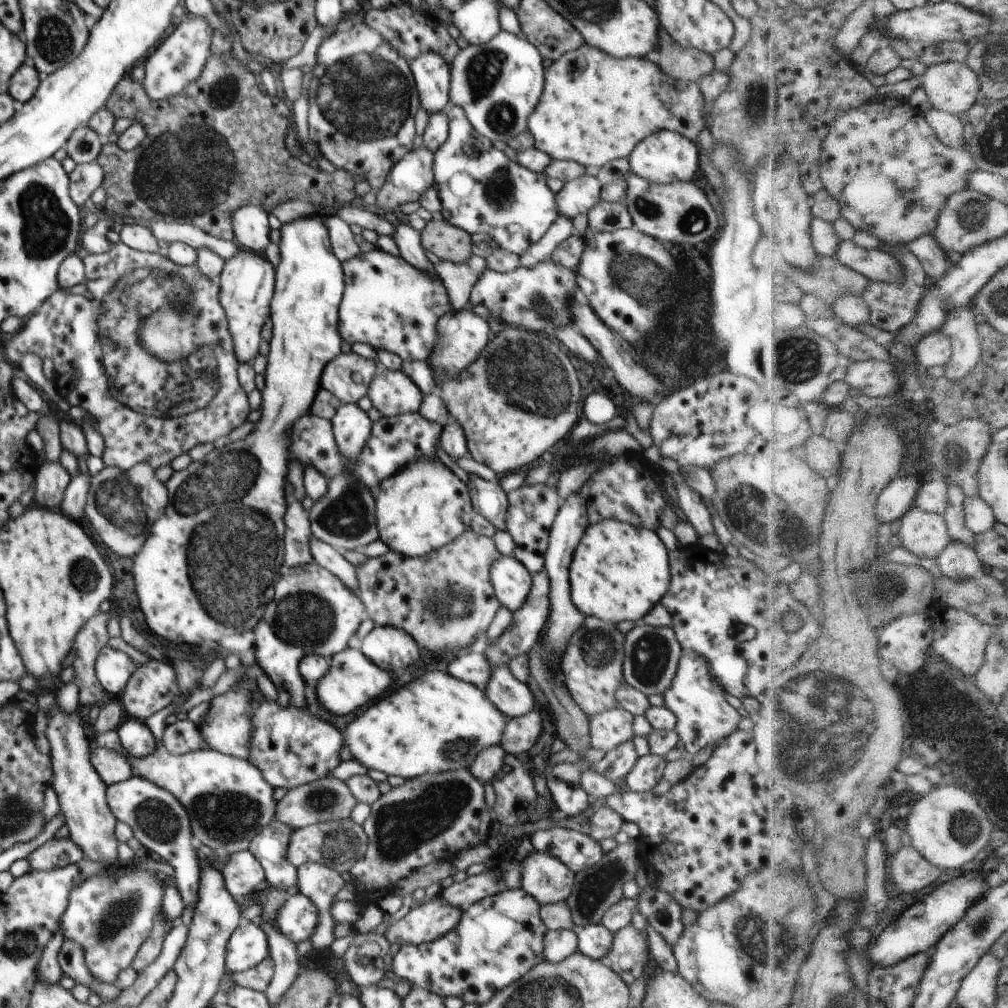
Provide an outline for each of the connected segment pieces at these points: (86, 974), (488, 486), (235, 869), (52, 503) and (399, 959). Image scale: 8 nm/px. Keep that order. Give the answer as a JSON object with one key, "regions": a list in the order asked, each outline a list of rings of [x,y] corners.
{"regions":[[[[64,940],[58,953],[58,964],[64,976],[72,978],[77,984],[88,987],[97,980],[87,967],[84,951],[74,941]]],[[[469,474],[467,487],[473,510],[487,518],[497,530],[504,531],[509,500],[500,483]]],[[[249,850],[230,855],[221,873],[228,892],[235,899],[244,899],[266,885],[265,870]]],[[[43,462],[36,472],[34,482],[34,505],[53,511],[59,510],[64,491],[72,477],[60,462]]],[[[514,889],[483,898],[461,914],[454,930],[427,944],[402,945],[393,956],[396,980],[406,980],[410,986],[426,989],[439,997],[460,997],[465,1005],[486,1004],[498,991],[522,978],[535,964],[545,960],[543,938],[547,926],[539,915],[539,902],[524,889]]]]}

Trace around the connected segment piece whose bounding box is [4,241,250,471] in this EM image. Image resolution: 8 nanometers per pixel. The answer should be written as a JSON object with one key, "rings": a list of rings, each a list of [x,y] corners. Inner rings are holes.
{"rings":[[[122,241],[113,244],[108,252],[99,255],[87,255],[83,258],[83,263],[85,266],[84,283],[88,287],[88,294],[75,295],[68,293],[67,289],[62,288],[53,292],[53,294],[45,300],[45,303],[37,308],[34,314],[24,319],[22,328],[16,332],[10,340],[4,343],[4,359],[8,360],[14,367],[17,367],[22,356],[28,353],[36,354],[36,356],[39,356],[41,359],[50,358],[50,360],[53,360],[55,368],[53,381],[59,395],[71,407],[82,406],[87,414],[95,421],[95,427],[104,439],[105,449],[101,458],[106,467],[118,467],[121,468],[122,471],[129,471],[130,468],[140,461],[150,462],[154,469],[161,465],[170,465],[176,456],[180,456],[185,452],[188,453],[193,446],[197,444],[213,443],[215,440],[218,440],[218,438],[222,438],[222,436],[228,436],[234,428],[238,428],[238,426],[247,421],[250,406],[248,404],[247,392],[242,388],[237,377],[237,368],[240,362],[235,355],[233,338],[229,331],[225,310],[222,308],[219,301],[219,281],[207,279],[196,264],[180,266],[172,262],[168,257],[160,255],[160,253],[139,251],[126,246]],[[139,312],[144,317],[154,312],[154,314],[150,316],[150,324],[142,324],[142,328],[140,328]],[[98,324],[100,324],[100,330],[102,330],[100,334],[102,334],[102,342],[104,342],[104,356],[106,356],[106,358],[104,358],[104,366],[102,366],[102,344],[100,344]],[[138,328],[140,328],[140,334],[142,334],[142,336],[140,336],[140,342],[138,342],[138,338],[136,338],[136,330],[138,330]],[[140,344],[142,344],[152,356],[156,356],[156,358],[162,360],[162,362],[174,362],[174,360],[178,360],[178,362],[174,362],[174,366],[170,366],[170,374],[168,374],[168,364],[162,364],[162,368],[160,368],[158,360],[152,358],[144,348],[140,348]]]}

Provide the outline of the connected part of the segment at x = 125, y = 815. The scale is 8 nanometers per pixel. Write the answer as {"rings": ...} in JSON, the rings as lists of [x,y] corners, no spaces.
{"rings":[[[131,776],[107,787],[106,800],[118,821],[133,828],[136,837],[147,851],[156,852],[175,870],[176,887],[186,907],[195,907],[198,900],[200,858],[191,831],[186,809],[173,794],[144,777]]]}

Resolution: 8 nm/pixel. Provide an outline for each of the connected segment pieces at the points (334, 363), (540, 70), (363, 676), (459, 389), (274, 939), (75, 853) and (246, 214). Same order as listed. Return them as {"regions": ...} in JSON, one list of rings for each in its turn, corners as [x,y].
{"regions":[[[[340,353],[323,370],[321,386],[333,392],[342,403],[357,403],[367,395],[380,363],[356,353]]],[[[500,31],[492,40],[479,45],[459,49],[451,67],[450,104],[464,109],[467,119],[476,132],[487,139],[511,144],[517,136],[528,129],[527,118],[536,108],[545,81],[545,68],[540,51],[524,36]]],[[[346,647],[328,661],[328,672],[316,683],[315,692],[317,701],[336,716],[358,712],[366,704],[374,703],[390,683],[398,678],[394,673],[378,668],[360,649]]],[[[511,326],[494,334],[478,358],[461,372],[459,377],[445,379],[437,390],[449,410],[465,430],[469,456],[488,465],[496,474],[510,474],[524,466],[533,466],[554,444],[567,440],[578,420],[580,382],[574,366],[558,344],[544,338],[544,334]]],[[[256,920],[269,940],[269,956],[273,960],[273,975],[264,994],[270,1006],[278,1005],[290,985],[298,976],[298,953],[296,943],[284,936],[272,925]]],[[[57,835],[35,849],[27,858],[32,871],[49,871],[76,864],[86,858],[68,835]]],[[[246,205],[233,213],[233,231],[235,241],[248,251],[264,255],[266,246],[270,244],[269,213],[262,207]]]]}

